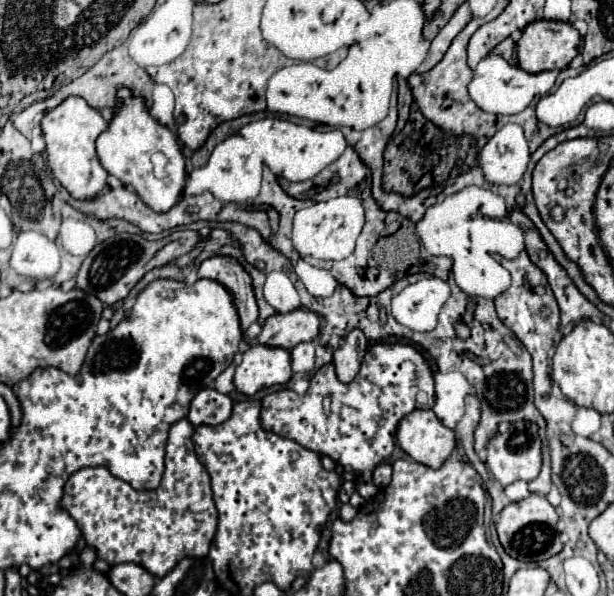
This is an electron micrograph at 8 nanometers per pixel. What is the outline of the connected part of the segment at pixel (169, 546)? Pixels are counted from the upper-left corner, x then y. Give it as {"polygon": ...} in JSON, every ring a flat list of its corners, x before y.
{"polygon":[[180,419,170,427,166,443,166,471,162,477,162,485,154,491,136,491,126,481,112,477,106,467,80,469,66,481,62,507,66,507,66,511,74,517,78,529,82,531,86,547,94,549,98,559,106,561,110,567,120,563,136,563,154,577,162,579,178,565,178,561,186,557,200,559,208,555,218,523,218,511,212,499,210,475,194,455,192,433,194,425,188,419]]}

